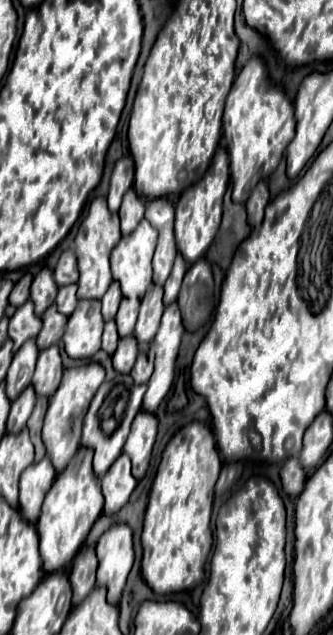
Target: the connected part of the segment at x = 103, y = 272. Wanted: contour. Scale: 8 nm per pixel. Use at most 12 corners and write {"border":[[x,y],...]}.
{"border":[[95,197],[75,237],[77,299],[101,299],[119,215]]}

